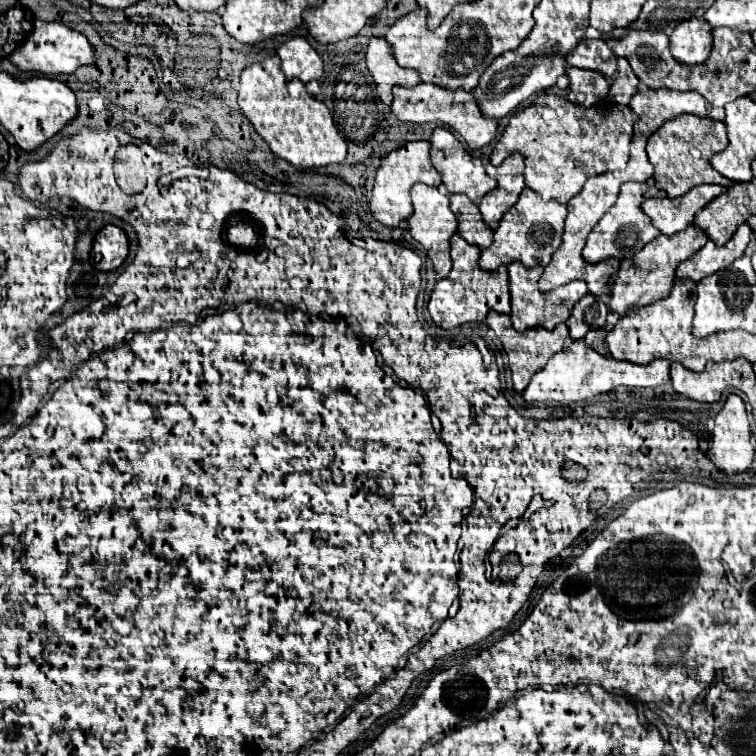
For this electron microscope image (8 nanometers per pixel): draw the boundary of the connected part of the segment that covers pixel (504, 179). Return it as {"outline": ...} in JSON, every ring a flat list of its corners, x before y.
{"outline":[[516,153,504,159,504,163,498,167,494,165,486,167,486,173,498,181,498,187,488,195,484,195,484,199,478,205,482,219,490,229,496,229,502,215,518,201,518,195,524,189,522,171,524,171,524,159,520,159,520,155]]}

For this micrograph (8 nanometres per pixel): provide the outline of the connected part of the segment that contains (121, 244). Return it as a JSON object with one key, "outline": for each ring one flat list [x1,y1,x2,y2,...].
{"outline":[[116,225,102,227,94,237,90,255,96,255,96,259,98,259,98,261,92,261,96,269,100,269,100,271,118,269,128,255,128,239,126,239,124,231]]}

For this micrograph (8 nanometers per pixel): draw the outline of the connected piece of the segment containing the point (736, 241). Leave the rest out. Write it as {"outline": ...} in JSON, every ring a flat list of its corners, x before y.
{"outline":[[744,223,738,227,738,231,732,235,732,239,726,245,716,245,708,241,692,259,680,263,680,267,676,269,676,279,690,279,694,283,700,283,704,277,732,265,738,257,744,255,750,235,752,231]]}

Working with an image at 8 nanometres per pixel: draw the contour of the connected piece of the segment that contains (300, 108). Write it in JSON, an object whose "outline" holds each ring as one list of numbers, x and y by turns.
{"outline":[[276,55,242,71,238,91,240,111,254,125,256,133,270,145,270,151,294,165,298,171,326,167,346,159,346,141,334,125,328,107,306,93,300,81,286,81]]}

